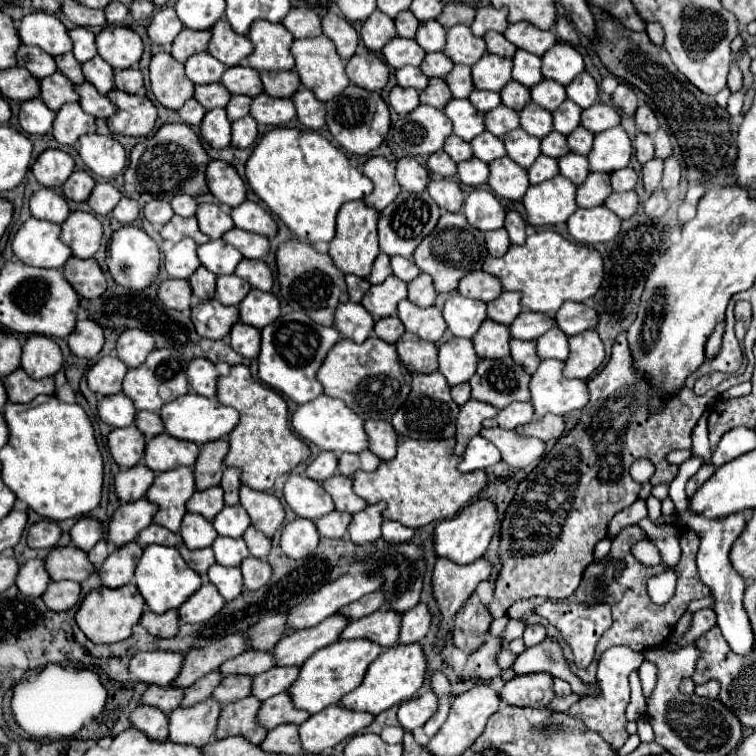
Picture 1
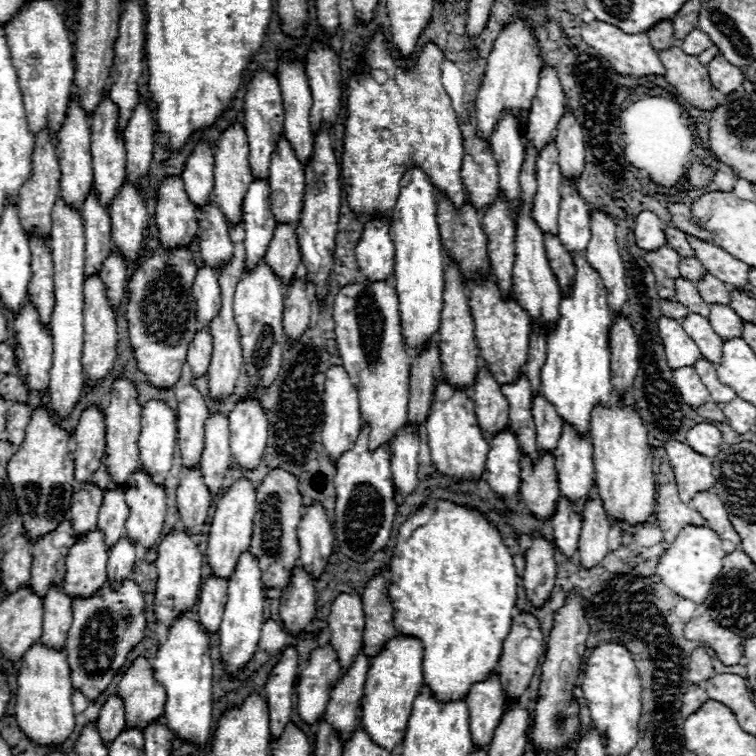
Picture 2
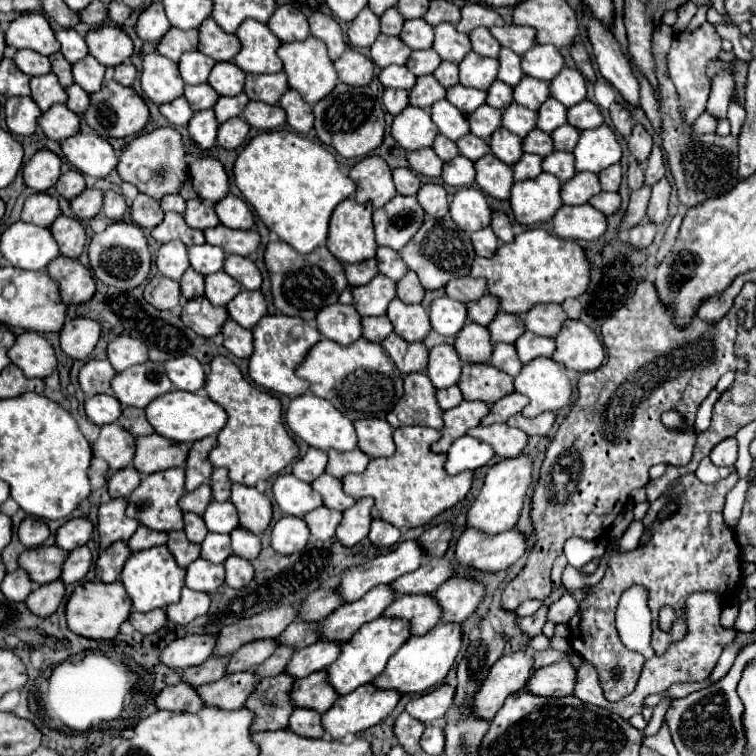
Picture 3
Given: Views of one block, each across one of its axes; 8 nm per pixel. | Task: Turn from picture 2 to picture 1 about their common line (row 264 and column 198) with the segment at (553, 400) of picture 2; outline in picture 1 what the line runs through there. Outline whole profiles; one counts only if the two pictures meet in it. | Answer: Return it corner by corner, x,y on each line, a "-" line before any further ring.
150,544
144,548
144,554
136,566
134,582
140,594
144,596
146,606
156,614
164,614
168,610
180,608
202,586
202,578
182,560
180,550
160,544

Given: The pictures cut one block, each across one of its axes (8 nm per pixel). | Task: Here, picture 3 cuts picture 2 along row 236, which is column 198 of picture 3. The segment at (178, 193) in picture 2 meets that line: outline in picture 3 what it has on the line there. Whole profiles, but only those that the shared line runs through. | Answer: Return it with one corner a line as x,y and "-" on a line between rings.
216,158
196,160
190,166
190,178
192,178
192,186
198,192
198,196
202,200
210,200
214,204
220,202
230,190
228,174

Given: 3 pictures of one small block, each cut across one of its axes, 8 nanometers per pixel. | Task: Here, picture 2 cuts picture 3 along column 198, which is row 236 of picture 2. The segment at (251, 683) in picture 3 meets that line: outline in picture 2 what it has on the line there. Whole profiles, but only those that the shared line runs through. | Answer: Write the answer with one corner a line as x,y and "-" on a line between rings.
688,236
688,244
692,244
696,258
710,274
714,274
718,280
724,280
726,284
730,282
734,288
748,290
748,264
730,256
726,250
718,248
712,242
698,240
696,236

